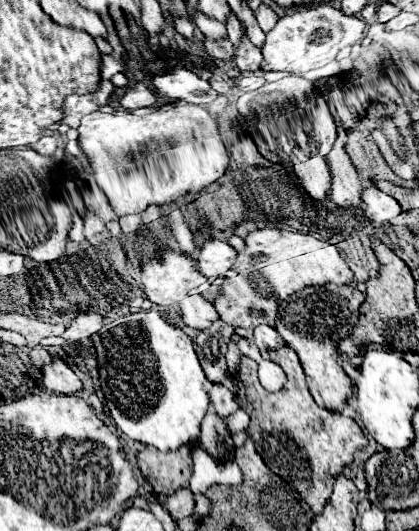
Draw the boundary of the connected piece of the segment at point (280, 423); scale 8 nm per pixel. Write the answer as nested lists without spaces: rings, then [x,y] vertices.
[[[285,345],[279,351],[273,351],[271,361],[275,361],[285,371],[285,387],[277,393],[265,391],[257,379],[257,363],[253,359],[243,357],[241,367],[237,371],[237,403],[251,417],[247,433],[255,441],[257,453],[263,457],[265,465],[289,485],[293,485],[299,495],[307,501],[313,513],[321,513],[321,509],[331,497],[331,487],[337,475],[341,475],[341,471],[353,463],[353,457],[356,462],[366,462],[380,447],[363,425],[359,427],[353,419],[349,419],[354,418],[354,413],[345,417],[344,409],[342,412],[333,413],[313,401],[305,383],[305,373],[293,349]]]

